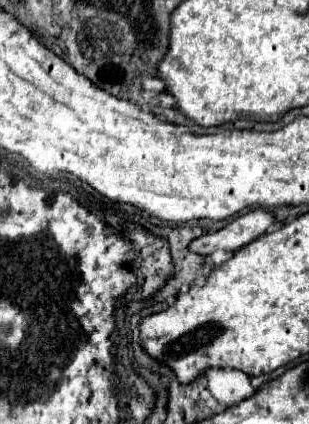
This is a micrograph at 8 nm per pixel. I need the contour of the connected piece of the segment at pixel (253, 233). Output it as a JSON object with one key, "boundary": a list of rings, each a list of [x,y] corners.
{"boundary":[[[250,210],[244,216],[234,218],[228,226],[216,232],[202,234],[190,244],[190,250],[208,256],[216,250],[240,250],[242,246],[256,240],[260,234],[264,234],[274,224],[274,216],[266,210]]]}

